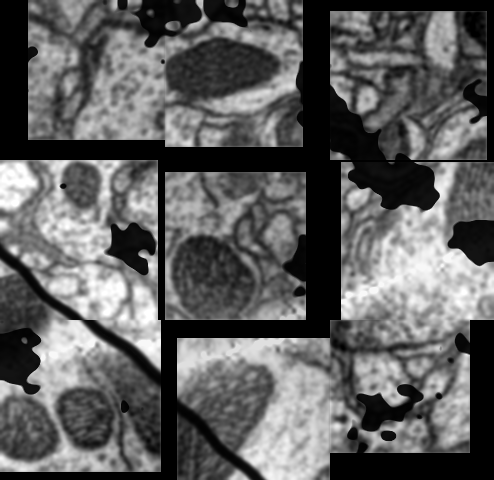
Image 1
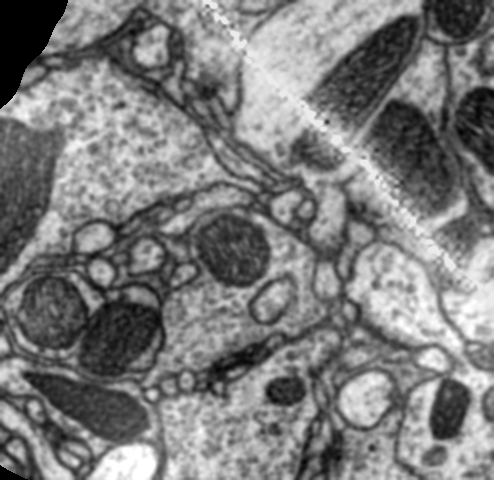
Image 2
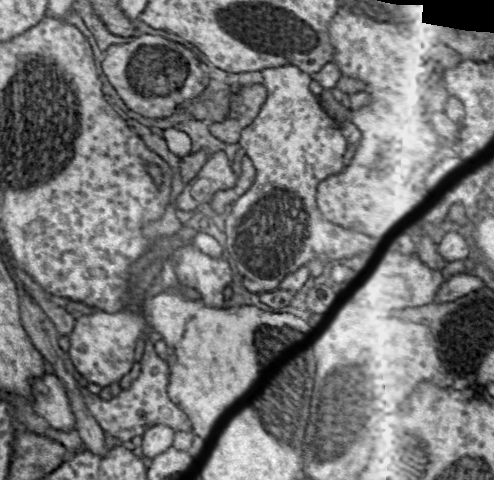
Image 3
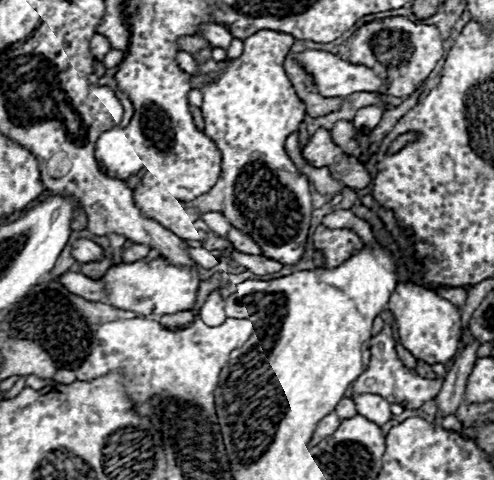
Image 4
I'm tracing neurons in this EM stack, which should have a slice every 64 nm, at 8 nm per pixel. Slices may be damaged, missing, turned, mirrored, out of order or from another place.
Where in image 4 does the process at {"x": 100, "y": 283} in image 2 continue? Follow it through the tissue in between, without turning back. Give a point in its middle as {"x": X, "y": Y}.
{"x": 368, "y": 118}

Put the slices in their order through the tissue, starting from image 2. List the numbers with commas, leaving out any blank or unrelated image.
2, 1, 3, 4

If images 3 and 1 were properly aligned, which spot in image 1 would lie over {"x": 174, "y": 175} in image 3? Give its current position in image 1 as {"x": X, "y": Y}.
{"x": 352, "y": 233}

